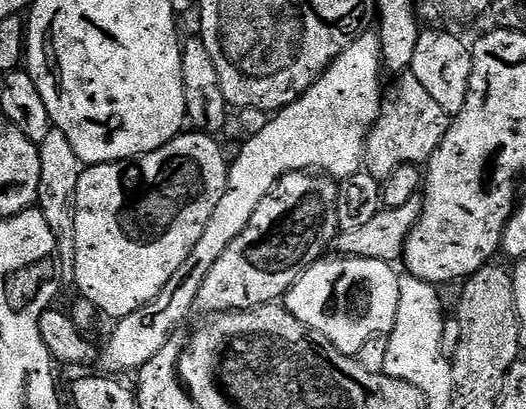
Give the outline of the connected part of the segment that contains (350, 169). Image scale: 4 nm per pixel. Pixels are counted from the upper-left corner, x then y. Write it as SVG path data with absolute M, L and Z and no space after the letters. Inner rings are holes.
M363 33L354 40L354 44L339 59L331 63L330 68L302 96L292 105L288 105L283 111L270 115L268 125L260 129L260 133L249 136L246 144L238 151L238 156L233 156L226 172L226 188L224 197L216 205L212 217L208 217L208 225L204 225L204 234L200 236L200 241L196 241L196 249L188 253L184 265L172 273L172 281L160 289L160 293L154 298L147 307L136 309L136 313L128 313L128 317L117 320L113 324L114 332L110 335L110 340L106 343L106 348L101 348L100 363L101 370L106 373L122 373L118 371L137 372L170 339L171 335L179 330L178 327L186 318L190 311L195 310L194 302L200 293L200 285L204 285L204 277L208 277L212 265L220 261L220 256L240 233L252 221L252 213L256 213L256 207L260 201L273 187L282 182L285 175L291 175L293 171L313 171L323 175L329 175L335 181L343 181L361 172L366 158L366 139L370 135L370 129L378 119L378 114L382 112L382 100L384 98L384 86L382 87L382 75L384 76L384 64L382 62L382 45L378 40L377 34Z

